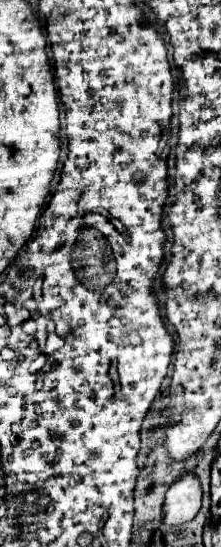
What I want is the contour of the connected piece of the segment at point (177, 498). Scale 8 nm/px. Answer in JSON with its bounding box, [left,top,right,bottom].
[162,474,202,528]

